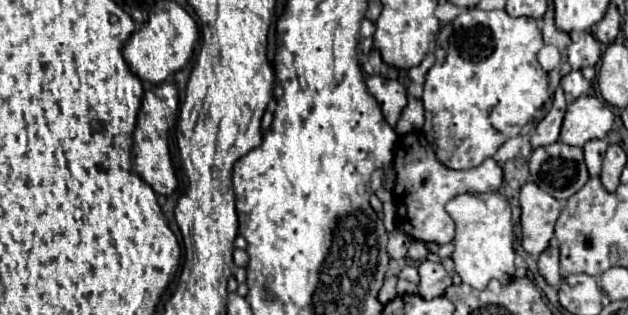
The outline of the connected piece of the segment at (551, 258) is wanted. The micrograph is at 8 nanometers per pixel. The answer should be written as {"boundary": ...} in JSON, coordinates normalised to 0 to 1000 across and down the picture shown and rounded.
{"boundary":[[[876,775],[857,819],[857,857],[876,908],[889,908],[895,889],[892,832],[889,832],[889,781]]]}

